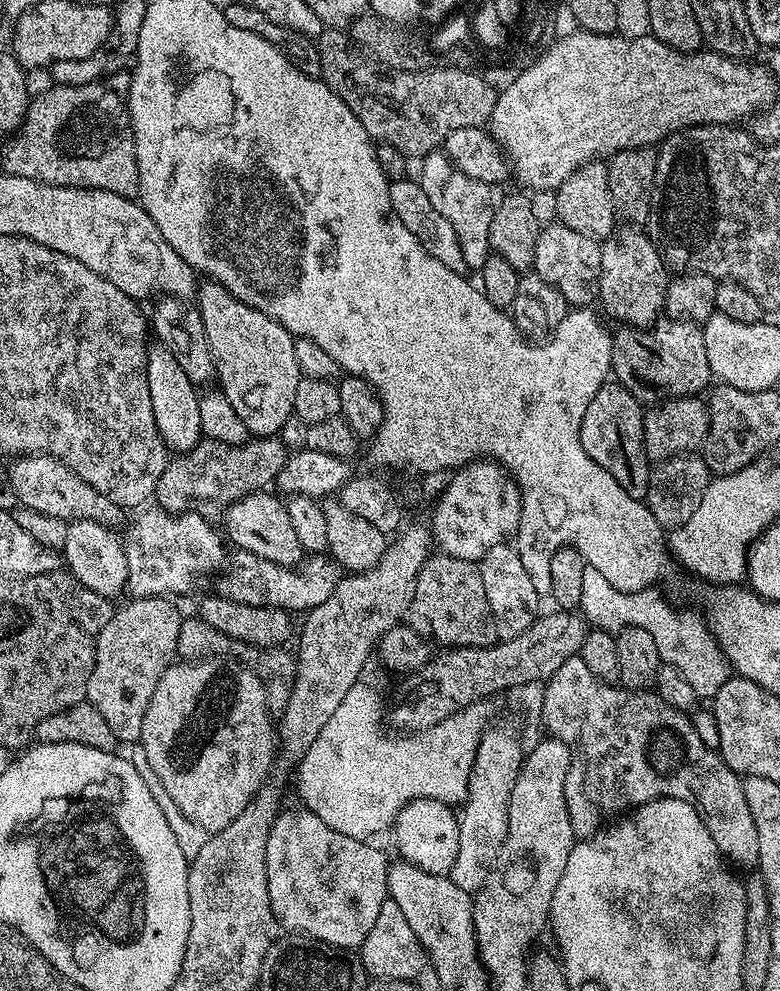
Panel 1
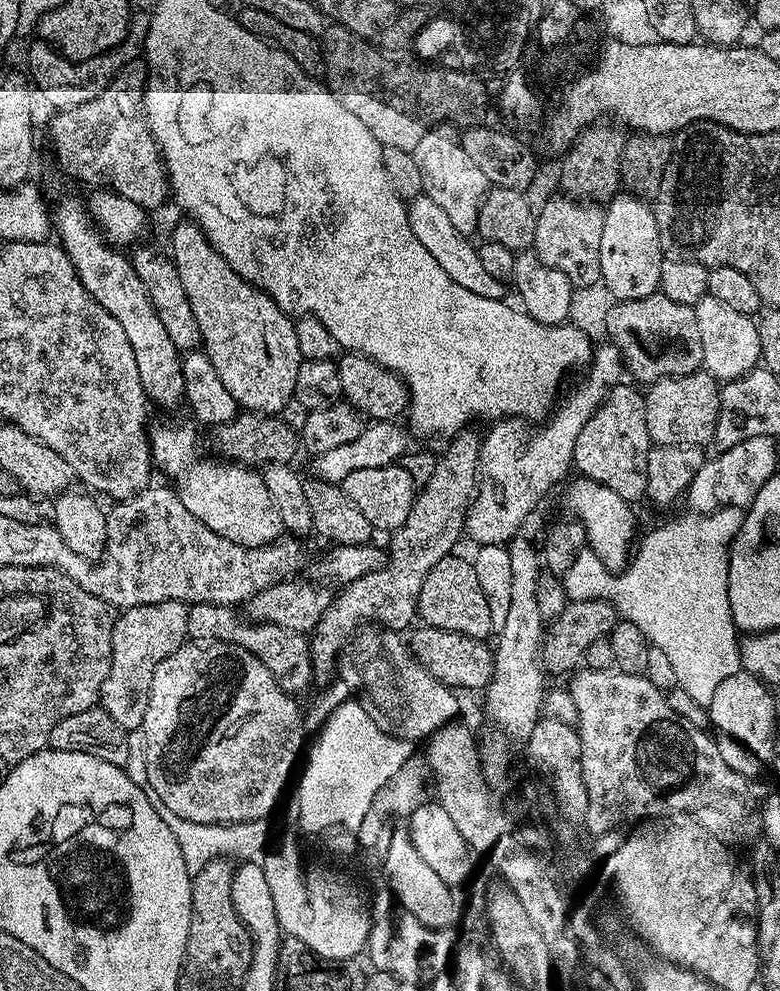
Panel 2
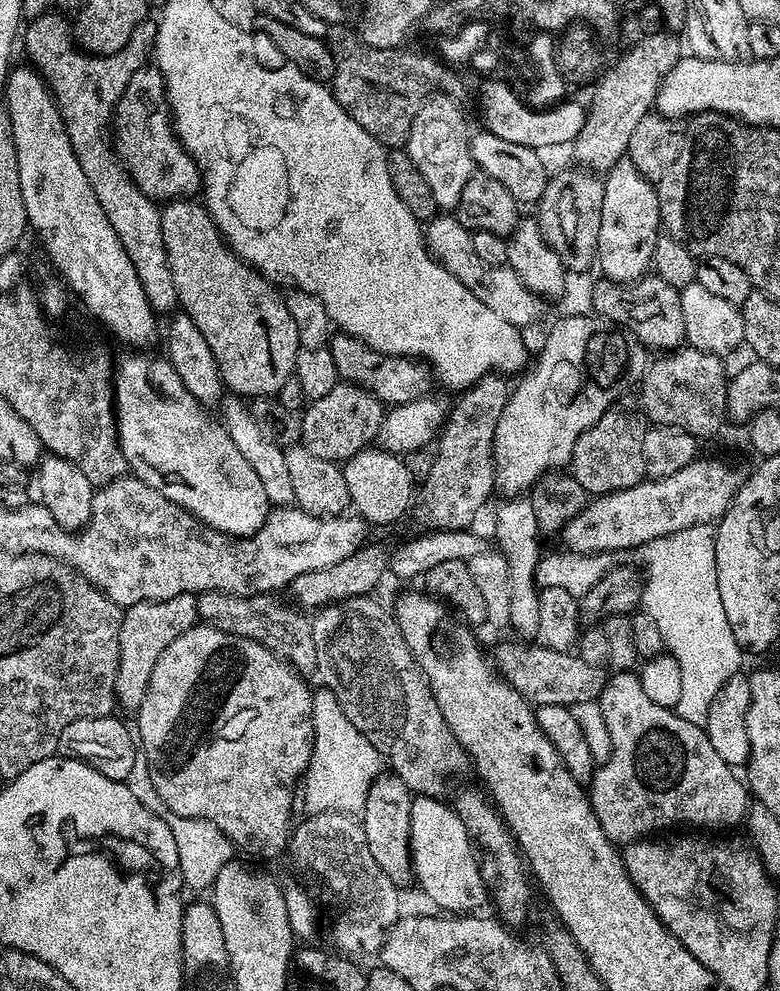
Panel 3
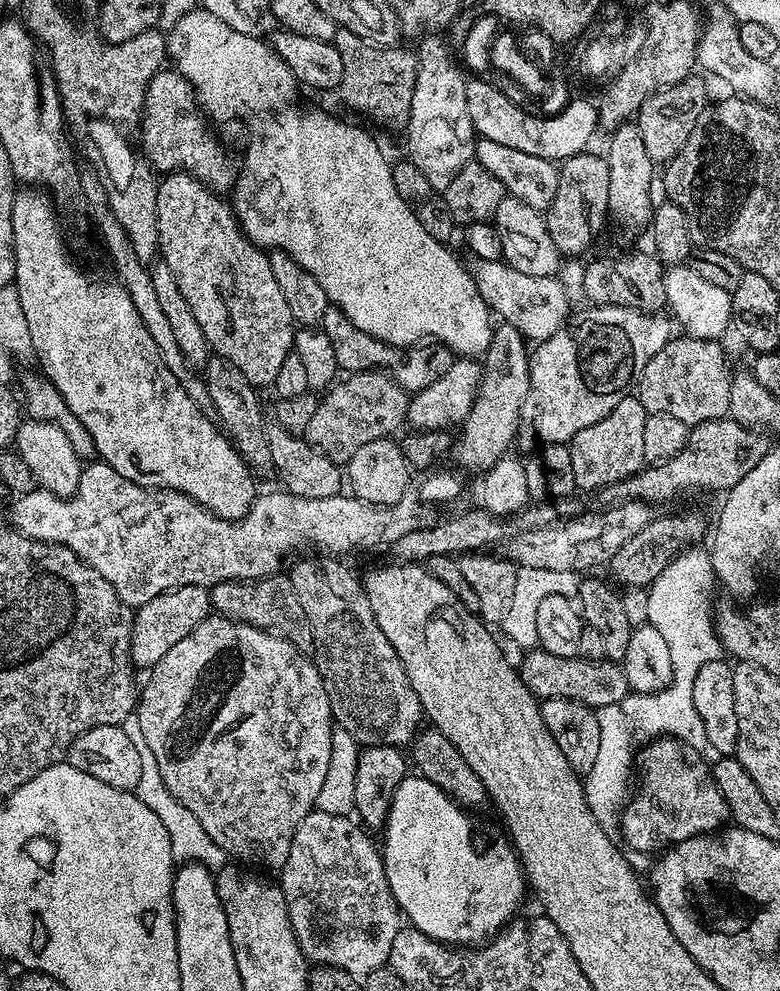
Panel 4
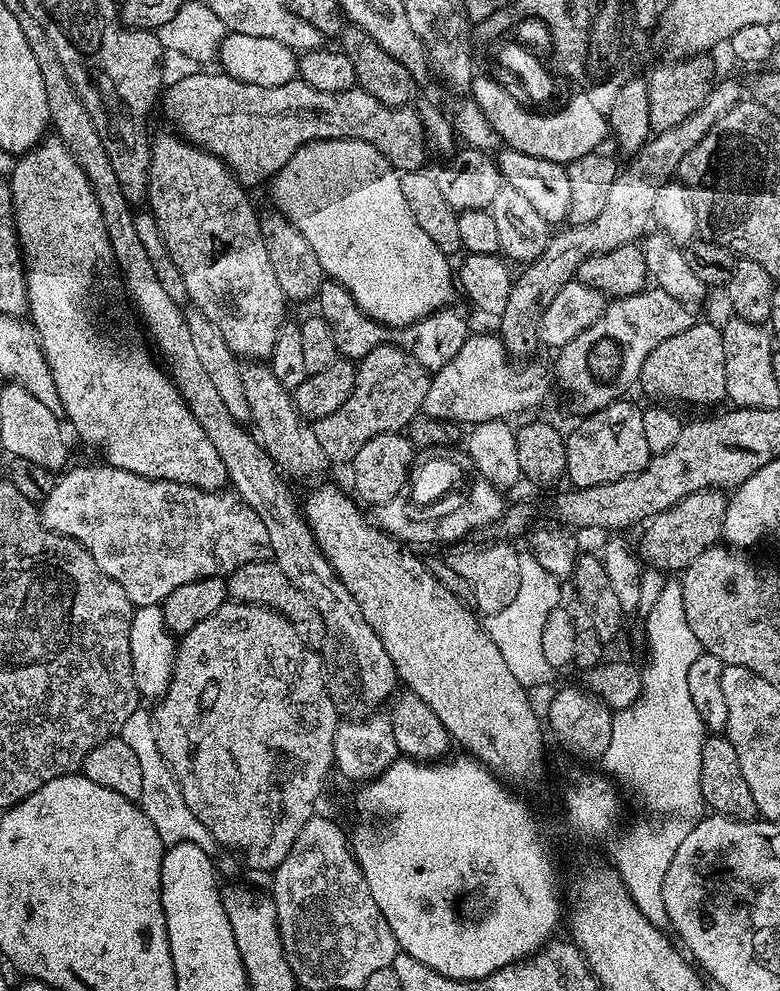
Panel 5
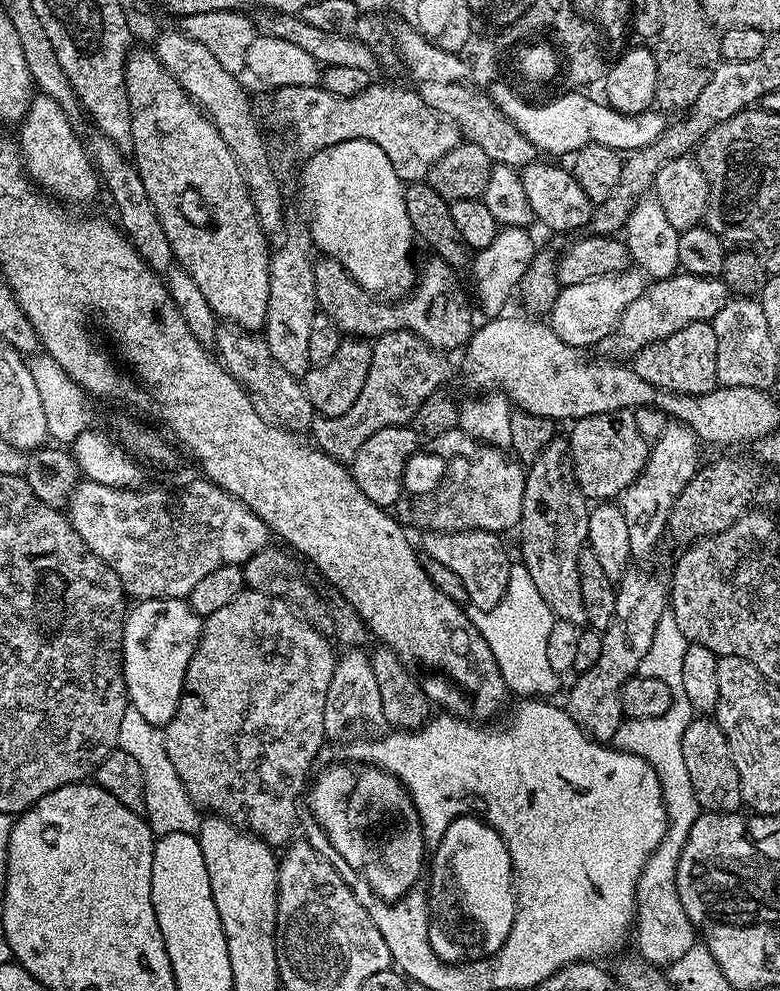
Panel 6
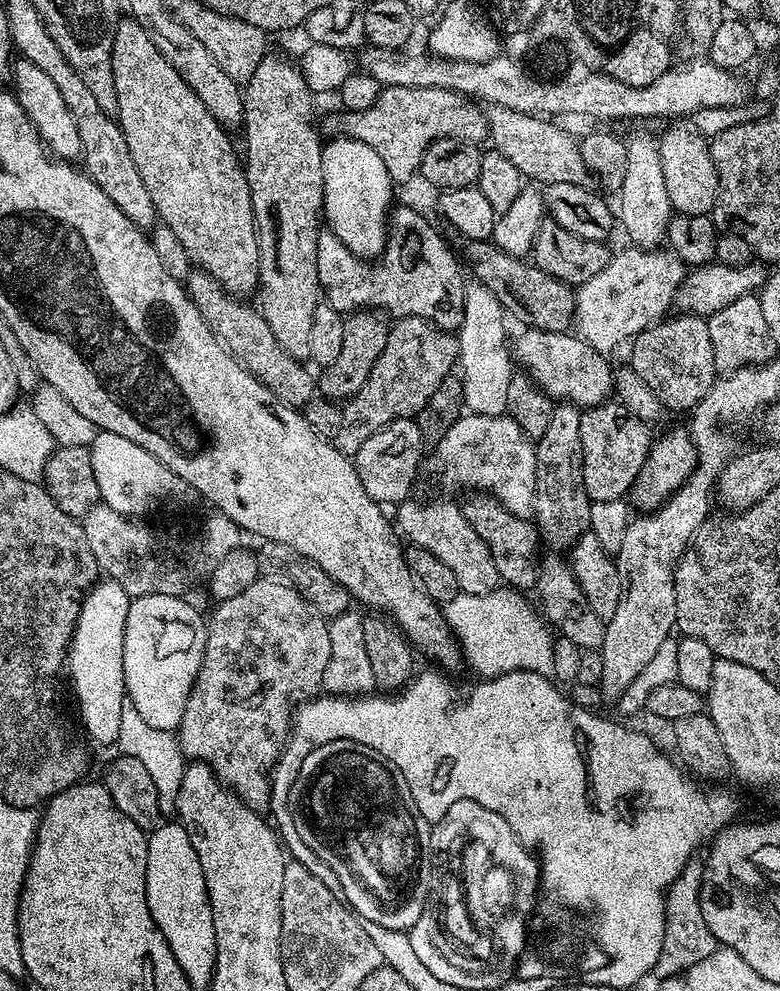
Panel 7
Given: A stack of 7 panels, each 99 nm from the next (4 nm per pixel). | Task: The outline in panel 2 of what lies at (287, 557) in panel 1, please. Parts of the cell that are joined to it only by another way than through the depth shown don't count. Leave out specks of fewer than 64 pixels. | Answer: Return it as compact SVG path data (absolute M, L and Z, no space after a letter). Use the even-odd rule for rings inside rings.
M191 423L189 424L160 424L157 428L155 425L150 432L153 465L159 471L161 468L173 480L171 483L174 485L175 494L182 502L182 506L186 506L186 510L190 510L190 514L194 514L198 522L222 534L222 538L230 538L230 542L238 542L247 548L261 548L281 539L285 535L282 518L278 515L278 509L274 507L274 498L270 498L270 490L266 490L263 475L252 466L221 462L216 458L203 460L199 450L196 449L195 430L197 429Z

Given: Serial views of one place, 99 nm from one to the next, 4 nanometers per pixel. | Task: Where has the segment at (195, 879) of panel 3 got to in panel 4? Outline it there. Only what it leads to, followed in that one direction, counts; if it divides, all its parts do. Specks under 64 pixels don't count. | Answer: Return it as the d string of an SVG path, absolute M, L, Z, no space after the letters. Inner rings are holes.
M134 714L127 716L122 727L130 737L130 742L134 742L135 752L142 758L142 774L138 778L138 786L134 791L138 799L146 802L146 806L150 806L150 810L154 810L154 814L158 814L162 826L166 826L166 834L170 834L170 850L173 861L201 864L213 870L225 867L226 857L222 846L218 846L218 842L214 842L214 838L210 838L210 834L206 834L206 830L202 830L202 822L198 822L198 818L194 818L194 814L190 814L190 810L186 810L186 806L182 806L182 802L178 802L174 798L174 794L170 794L170 790L166 790L166 786L162 782L162 774L158 774L154 754L150 750L150 746L146 746L146 738L142 738L142 726L138 722L138 718Z

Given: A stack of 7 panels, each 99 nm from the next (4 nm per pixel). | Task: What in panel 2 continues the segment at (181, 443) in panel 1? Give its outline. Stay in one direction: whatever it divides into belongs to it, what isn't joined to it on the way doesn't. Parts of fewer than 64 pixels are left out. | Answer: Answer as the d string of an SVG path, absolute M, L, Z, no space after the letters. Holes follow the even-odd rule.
M68 196L57 208L54 208L52 216L52 226L58 243L63 248L64 253L70 258L82 286L86 286L88 293L95 298L98 306L106 310L122 326L122 331L126 334L126 342L130 342L130 350L134 350L134 363L138 365L138 378L142 378L142 390L153 405L161 404L164 408L172 408L176 403L184 400L184 383L182 382L182 353L174 346L174 341L170 339L170 334L166 334L166 326L162 326L162 321L158 319L158 314L154 314L154 306L150 306L150 298L146 298L146 290L134 270L131 259L119 247L113 247L107 240L98 235L97 229L90 223L86 215L86 208L74 197Z

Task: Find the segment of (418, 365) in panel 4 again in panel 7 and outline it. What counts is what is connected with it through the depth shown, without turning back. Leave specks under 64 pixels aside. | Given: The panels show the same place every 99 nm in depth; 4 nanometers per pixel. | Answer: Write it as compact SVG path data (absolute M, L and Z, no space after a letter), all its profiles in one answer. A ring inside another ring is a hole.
M399 206L391 209L388 243L379 257L371 262L342 246L330 230L321 231L316 241L320 290L323 299L334 306L334 310L345 314L379 310L392 318L417 316L451 333L462 326L466 279L461 257L452 253L451 246L418 209Z

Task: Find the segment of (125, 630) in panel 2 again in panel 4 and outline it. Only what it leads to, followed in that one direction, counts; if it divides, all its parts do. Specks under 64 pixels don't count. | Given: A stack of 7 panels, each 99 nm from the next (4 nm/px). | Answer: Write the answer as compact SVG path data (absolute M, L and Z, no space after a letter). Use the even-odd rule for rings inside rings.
M182 586L163 592L158 598L150 598L142 607L135 609L132 617L131 658L137 669L151 670L170 650L174 642L182 642L194 626L201 624L210 614L210 592L202 586Z

